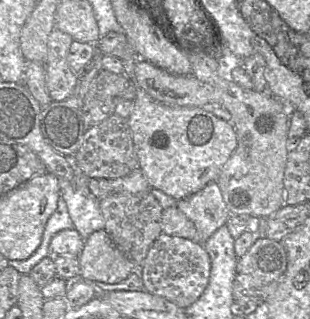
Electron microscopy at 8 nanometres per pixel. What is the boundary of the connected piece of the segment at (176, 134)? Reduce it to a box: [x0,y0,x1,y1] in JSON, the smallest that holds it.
[127,87,237,200]

